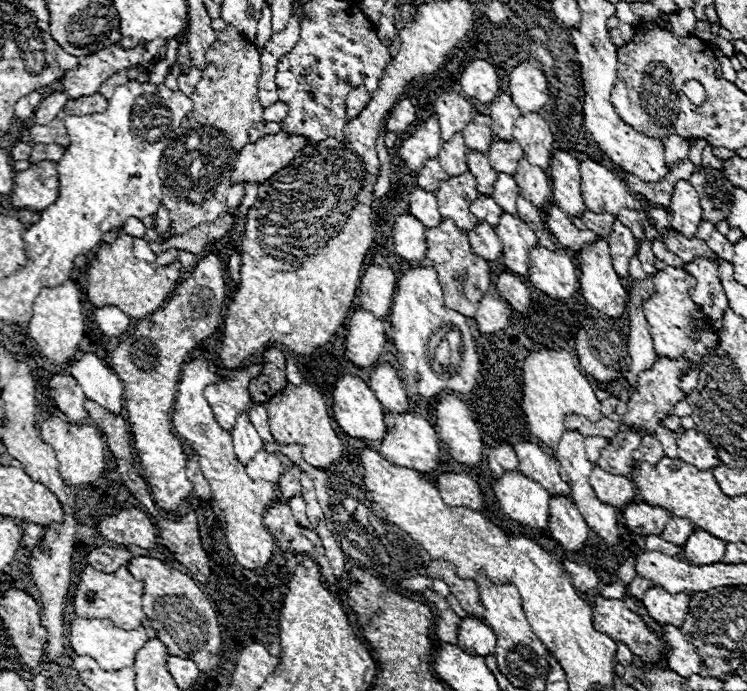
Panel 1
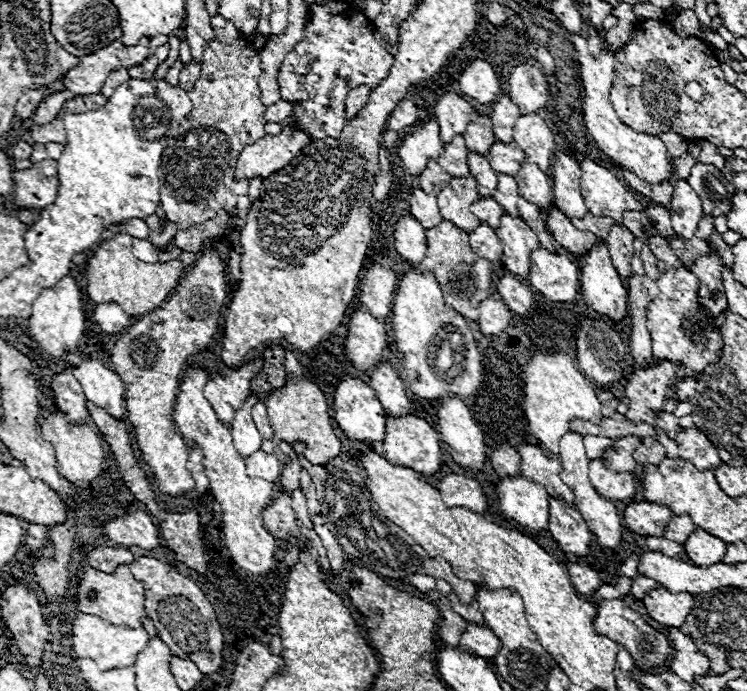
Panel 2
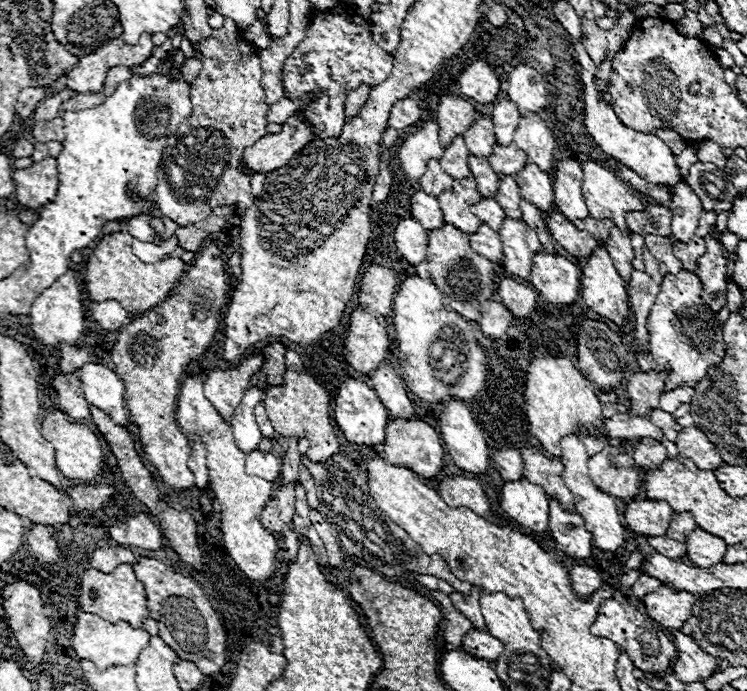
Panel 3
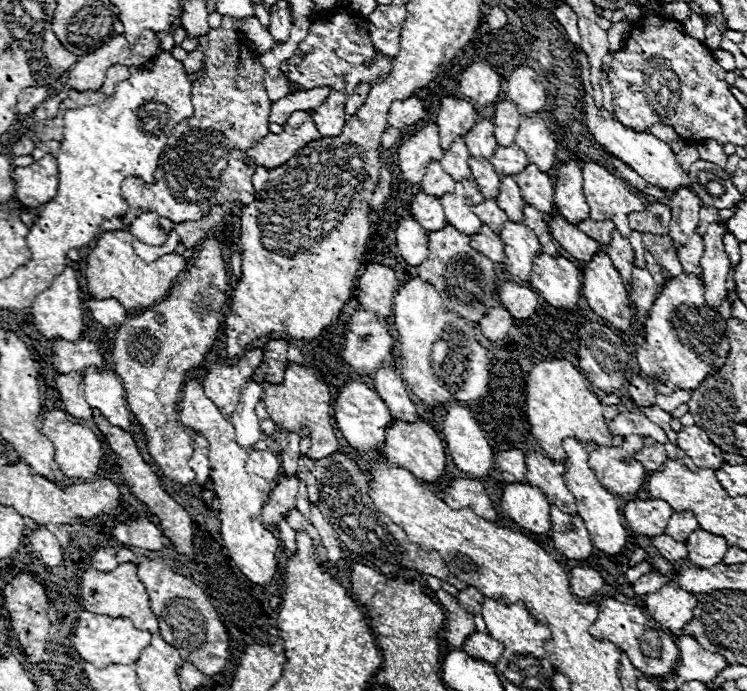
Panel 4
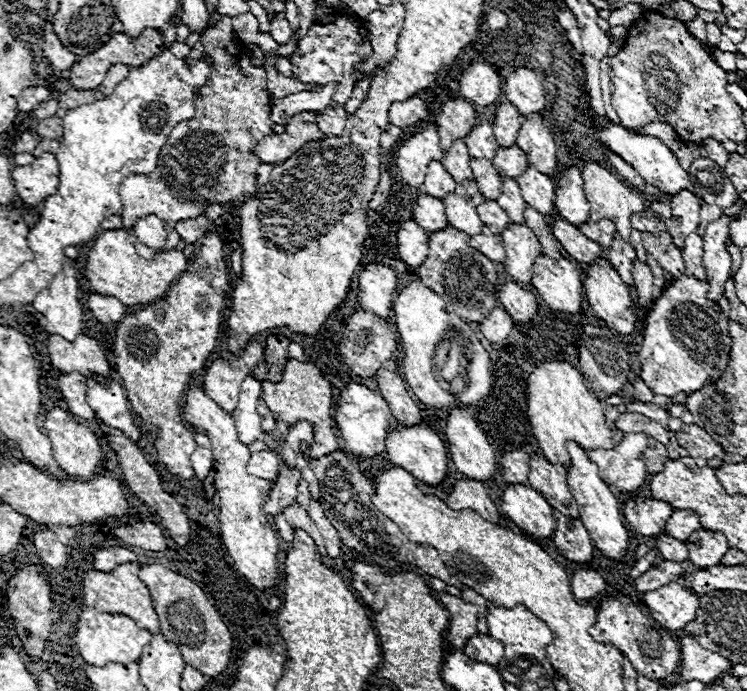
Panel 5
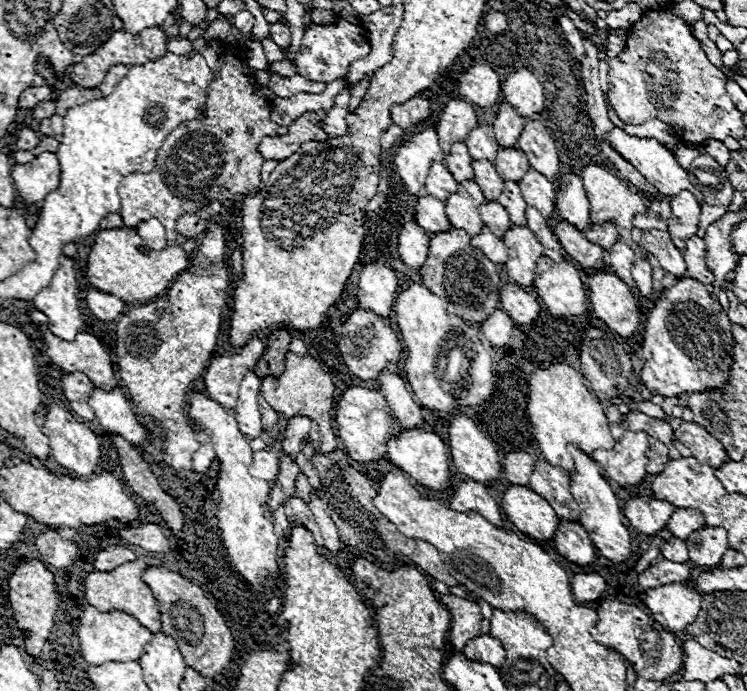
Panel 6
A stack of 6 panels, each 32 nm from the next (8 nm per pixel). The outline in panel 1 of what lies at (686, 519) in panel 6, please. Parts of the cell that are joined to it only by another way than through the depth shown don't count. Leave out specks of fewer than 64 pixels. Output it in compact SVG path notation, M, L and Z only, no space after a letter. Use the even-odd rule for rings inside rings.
M672 516L670 522L666 524L666 528L662 530L662 540L668 540L672 544L678 544L682 546L686 542L686 538L690 536L690 532L694 530L694 526L686 520L686 518L678 518L678 516Z

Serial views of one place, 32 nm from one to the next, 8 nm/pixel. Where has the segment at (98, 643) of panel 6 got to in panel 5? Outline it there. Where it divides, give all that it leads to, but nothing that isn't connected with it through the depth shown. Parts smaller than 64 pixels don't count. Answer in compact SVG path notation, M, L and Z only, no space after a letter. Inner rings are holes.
M88 608L82 610L76 624L76 636L74 636L80 656L94 666L106 666L108 662L118 662L118 664L136 662L138 656L142 654L142 648L150 644L150 640L152 640L152 634L148 630L138 628L136 622L130 620L128 616L122 616L122 614L110 616L110 614L100 614Z

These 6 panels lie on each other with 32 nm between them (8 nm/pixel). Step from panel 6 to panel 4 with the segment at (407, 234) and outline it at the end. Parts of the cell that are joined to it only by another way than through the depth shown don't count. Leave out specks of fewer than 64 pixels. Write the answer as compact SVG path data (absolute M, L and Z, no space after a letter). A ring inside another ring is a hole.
M408 218L396 228L396 246L410 266L418 266L428 256L428 232Z

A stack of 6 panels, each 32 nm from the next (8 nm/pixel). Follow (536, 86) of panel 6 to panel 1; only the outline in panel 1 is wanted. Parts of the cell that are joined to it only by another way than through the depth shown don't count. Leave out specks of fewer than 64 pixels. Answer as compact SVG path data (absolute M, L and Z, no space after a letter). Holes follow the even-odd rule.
M522 62L512 70L508 90L522 114L538 112L548 104L550 98L546 74L530 62Z

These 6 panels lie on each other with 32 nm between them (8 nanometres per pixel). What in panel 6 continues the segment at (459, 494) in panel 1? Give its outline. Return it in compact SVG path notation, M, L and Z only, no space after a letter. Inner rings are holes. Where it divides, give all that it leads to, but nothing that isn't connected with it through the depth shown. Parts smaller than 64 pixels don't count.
M474 480L458 482L454 492L448 498L448 506L458 510L458 512L474 510L474 512L482 514L486 520L490 520L492 524L502 526L502 516L500 516L498 504L488 494L486 486L480 484L480 482L474 482Z

